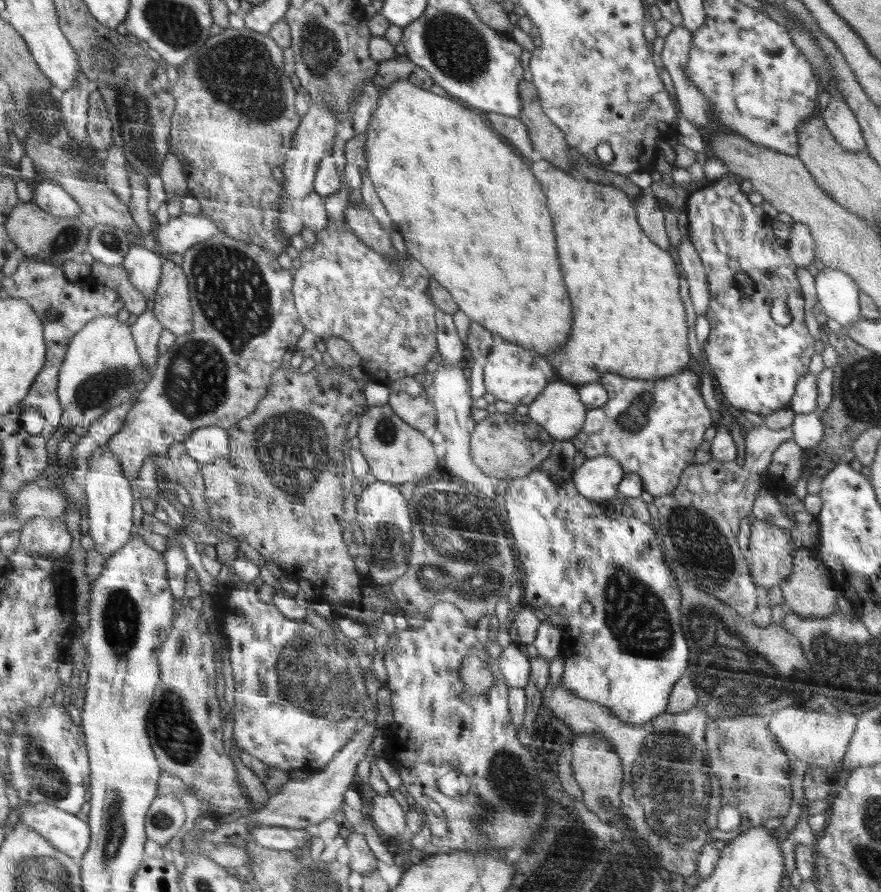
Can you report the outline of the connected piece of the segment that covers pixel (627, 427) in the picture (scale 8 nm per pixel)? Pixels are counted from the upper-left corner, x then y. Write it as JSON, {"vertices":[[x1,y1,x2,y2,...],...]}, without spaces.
{"vertices":[[684,369,672,376,650,380,607,373,598,382,607,390,608,400,597,409,587,412,582,430,571,438,576,451,582,452,586,459,602,455,615,457,625,474,640,475,643,490,654,498,670,494,679,486,680,476,692,464,694,452,700,446,704,432,714,422,713,414,704,406,700,396,700,378,691,369]]}

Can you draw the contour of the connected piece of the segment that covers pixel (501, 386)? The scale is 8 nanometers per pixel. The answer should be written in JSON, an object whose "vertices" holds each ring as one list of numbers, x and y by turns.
{"vertices":[[498,340,482,362,486,392,493,394,497,400,504,400,510,404,529,405,542,394,547,384,554,380,554,366,545,356,534,349,524,349,516,343]]}

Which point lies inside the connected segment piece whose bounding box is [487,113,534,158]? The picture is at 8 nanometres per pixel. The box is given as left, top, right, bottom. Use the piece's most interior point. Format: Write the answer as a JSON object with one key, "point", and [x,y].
{"point":[512,129]}

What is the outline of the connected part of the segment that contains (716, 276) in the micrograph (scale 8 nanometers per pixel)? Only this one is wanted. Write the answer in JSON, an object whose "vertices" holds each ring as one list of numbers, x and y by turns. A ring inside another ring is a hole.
{"vertices":[[726,174,713,182,690,193,684,212,688,217,688,237,698,251,705,268,710,293,710,304,705,317,710,324,709,338,701,348,703,357,712,370,718,390,730,406,740,411,750,411,765,417,773,411,790,409,790,400,798,379,808,372,810,356,814,356,814,338,804,324,804,299,800,283,795,275,797,269,786,250,778,246,778,240,772,232,772,220,763,206,754,206,748,196,740,190,740,184,733,174],[771,270,778,276,772,281,768,278],[774,298,786,302,792,321,787,326,774,323,770,317,770,307]]}

